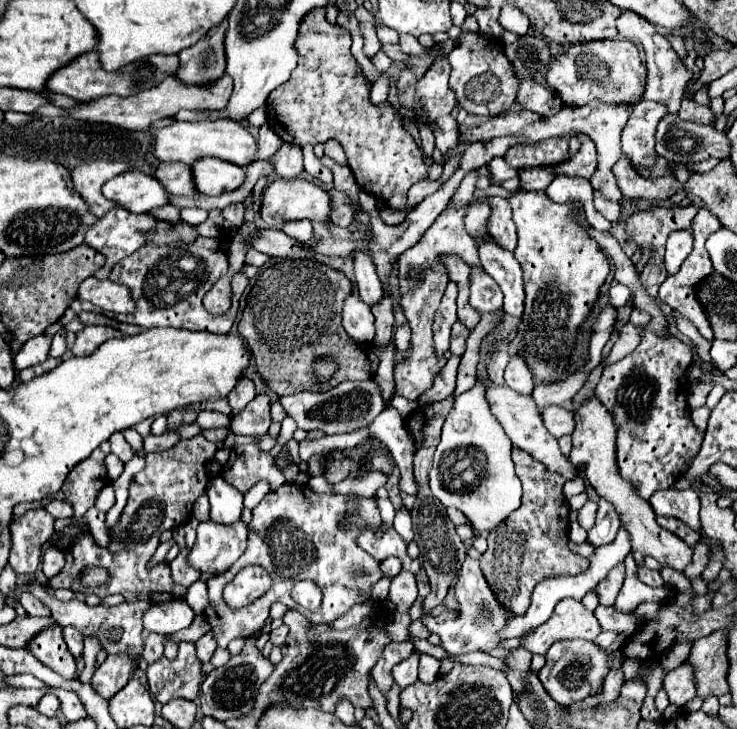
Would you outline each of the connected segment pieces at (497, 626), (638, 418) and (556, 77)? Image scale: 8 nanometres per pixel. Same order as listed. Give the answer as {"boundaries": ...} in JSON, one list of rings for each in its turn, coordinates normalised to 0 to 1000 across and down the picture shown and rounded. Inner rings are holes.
{"boundaries":[[[[632,767],[621,797],[616,802],[616,819],[624,830],[621,844],[616,849],[608,849],[602,855],[592,855],[583,857],[581,863],[586,868],[594,868],[600,877],[600,888],[611,896],[611,898],[630,898],[638,893],[659,893],[659,890],[673,890],[678,885],[678,866],[687,860],[689,849],[695,849],[695,841],[689,841],[689,835],[673,822],[670,811],[665,808],[665,802],[659,800],[649,770],[646,767]]],[[[859,422],[853,443],[868,454],[871,468],[855,487],[820,503],[809,531],[811,547],[830,567],[839,586],[836,632],[841,652],[871,684],[882,684],[887,674],[906,671],[934,643],[953,608],[931,553],[936,476],[915,460],[893,462],[879,451],[882,438],[879,429]]],[[[814,53],[776,62],[771,73],[746,86],[741,111],[768,144],[795,144],[803,136],[822,141],[868,139],[874,128],[877,92],[868,84],[866,64],[852,53]]]]}

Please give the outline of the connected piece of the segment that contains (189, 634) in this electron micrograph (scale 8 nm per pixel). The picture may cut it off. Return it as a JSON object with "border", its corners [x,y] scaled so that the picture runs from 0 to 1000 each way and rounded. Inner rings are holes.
{"border":[[[267,844],[256,860],[243,866],[242,868],[233,870],[232,875],[242,883],[244,883],[247,879],[265,881],[284,864],[285,859],[277,844]]]}

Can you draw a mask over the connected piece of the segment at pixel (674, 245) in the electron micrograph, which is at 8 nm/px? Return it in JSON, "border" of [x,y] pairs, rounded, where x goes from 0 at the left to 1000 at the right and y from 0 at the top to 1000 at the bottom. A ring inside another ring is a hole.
{"border":[[[915,317],[904,333],[904,372],[906,377],[917,377],[923,364],[939,344],[939,320],[936,317]]]}

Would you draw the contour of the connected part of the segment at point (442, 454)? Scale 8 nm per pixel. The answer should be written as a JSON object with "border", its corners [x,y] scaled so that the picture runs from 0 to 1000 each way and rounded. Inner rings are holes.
{"border":[[[657,525],[619,545],[589,621],[583,671],[602,695],[624,698],[646,731],[668,728],[706,695],[708,668],[692,630],[695,608],[657,547]]]}

